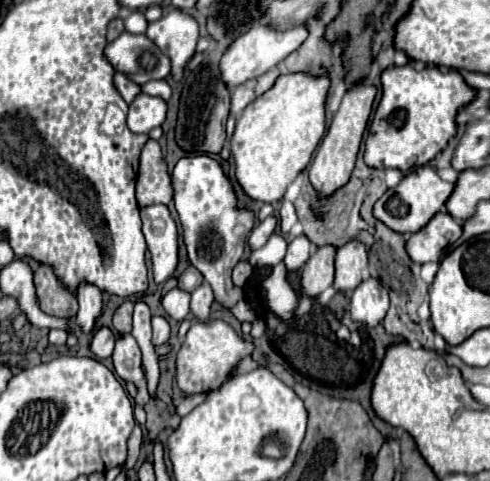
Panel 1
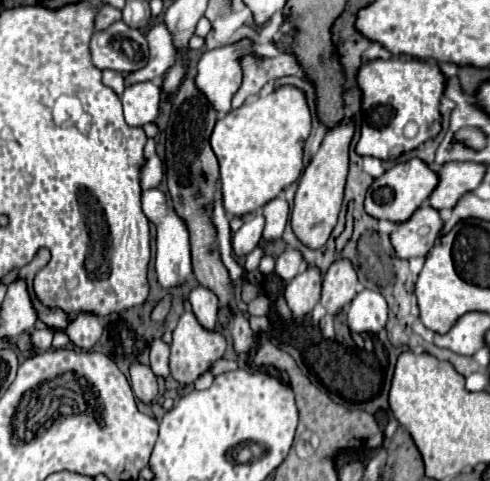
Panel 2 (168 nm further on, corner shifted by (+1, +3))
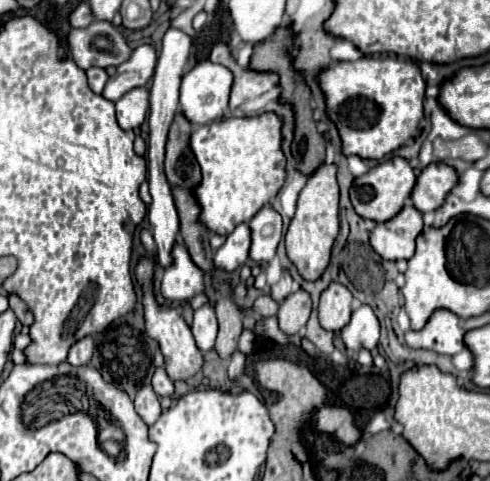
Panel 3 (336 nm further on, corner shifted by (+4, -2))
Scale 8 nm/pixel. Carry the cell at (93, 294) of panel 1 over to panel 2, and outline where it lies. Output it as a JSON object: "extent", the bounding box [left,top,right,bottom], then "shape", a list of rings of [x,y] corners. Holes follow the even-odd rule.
{"extent":[66,314,102,350],"shape":[[[78,314],[78,318],[66,328],[66,334],[80,350],[90,350],[102,336],[102,326],[94,314]]]}

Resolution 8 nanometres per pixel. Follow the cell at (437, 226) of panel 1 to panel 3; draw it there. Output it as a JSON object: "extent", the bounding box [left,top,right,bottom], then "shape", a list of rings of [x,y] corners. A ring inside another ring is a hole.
{"extent":[371,203,423,261],"shape":[[[405,203],[397,217],[379,223],[377,229],[371,231],[371,247],[389,261],[411,259],[415,255],[415,241],[423,233],[423,227],[423,215],[413,203]]]}

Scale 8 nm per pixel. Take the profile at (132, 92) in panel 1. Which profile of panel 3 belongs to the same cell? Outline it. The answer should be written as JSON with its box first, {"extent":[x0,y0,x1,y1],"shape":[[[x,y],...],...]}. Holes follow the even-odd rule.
{"extent":[87,67,109,93],"shape":[[[91,67],[87,73],[87,79],[89,79],[89,87],[95,91],[95,93],[103,93],[105,89],[105,83],[109,79],[107,71],[105,69],[99,69],[99,67]]]}

